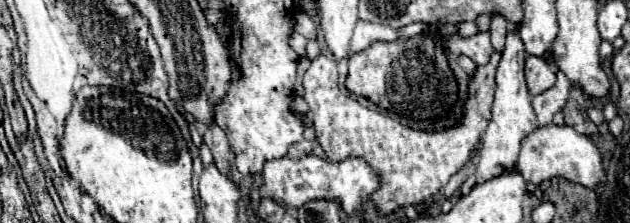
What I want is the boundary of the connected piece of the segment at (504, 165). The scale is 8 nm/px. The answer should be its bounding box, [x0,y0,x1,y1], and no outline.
[461,29,539,195]

